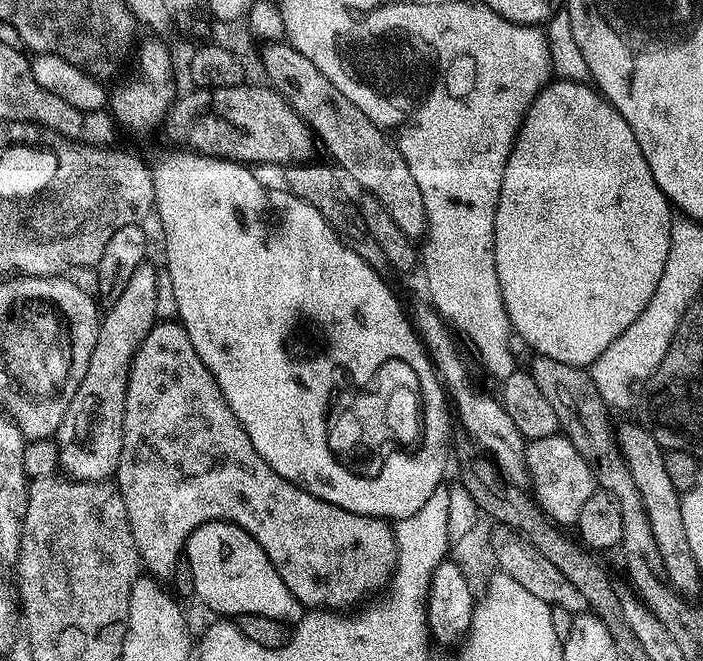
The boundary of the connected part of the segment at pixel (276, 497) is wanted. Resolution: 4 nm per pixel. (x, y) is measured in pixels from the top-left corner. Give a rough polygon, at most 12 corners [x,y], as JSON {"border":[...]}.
{"border":[[184,325],[128,368],[120,489],[173,579],[245,528],[308,610],[353,605],[396,533],[282,478]]}

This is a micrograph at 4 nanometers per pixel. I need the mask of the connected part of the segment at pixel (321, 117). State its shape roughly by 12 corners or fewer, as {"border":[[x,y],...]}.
{"border":[[268,42],[267,83],[345,177],[423,237],[422,190],[395,139],[306,54]]}

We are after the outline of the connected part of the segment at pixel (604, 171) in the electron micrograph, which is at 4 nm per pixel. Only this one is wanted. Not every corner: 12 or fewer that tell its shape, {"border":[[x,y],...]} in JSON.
{"border":[[595,87],[524,115],[508,323],[587,369],[646,310],[673,205]]}

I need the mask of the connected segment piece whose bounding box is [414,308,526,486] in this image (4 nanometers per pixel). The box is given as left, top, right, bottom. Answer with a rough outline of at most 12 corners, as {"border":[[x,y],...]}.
{"border":[[432,308],[414,327],[459,425],[511,484],[526,441],[495,395],[472,386],[449,325]]}

